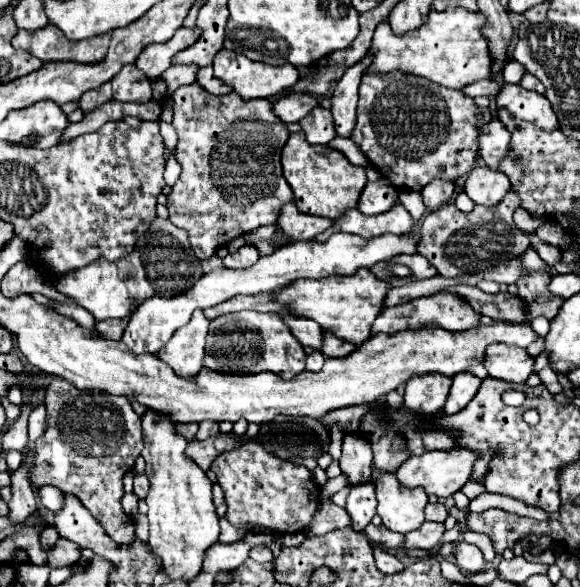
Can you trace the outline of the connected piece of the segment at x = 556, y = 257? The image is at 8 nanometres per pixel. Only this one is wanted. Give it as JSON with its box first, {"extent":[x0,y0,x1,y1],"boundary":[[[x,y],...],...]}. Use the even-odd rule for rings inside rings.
{"extent":[533,242,561,266],"boundary":[[[535,242],[533,246],[535,246],[537,254],[543,258],[545,264],[555,266],[555,264],[561,262],[561,248],[557,248],[557,246],[549,246],[549,244],[545,244],[545,242]]]}

